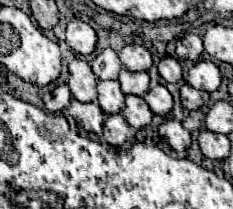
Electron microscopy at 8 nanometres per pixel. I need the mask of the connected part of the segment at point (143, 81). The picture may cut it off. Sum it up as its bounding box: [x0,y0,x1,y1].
[119,68,149,96]

